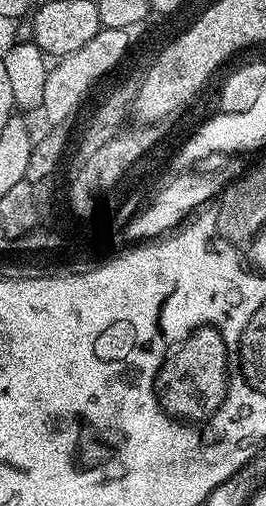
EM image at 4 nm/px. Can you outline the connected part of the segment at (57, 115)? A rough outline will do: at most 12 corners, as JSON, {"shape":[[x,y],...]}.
{"shape":[[102,28],[50,67],[40,111],[60,121],[128,54],[131,28]]}

